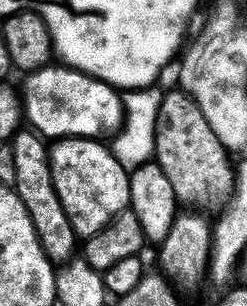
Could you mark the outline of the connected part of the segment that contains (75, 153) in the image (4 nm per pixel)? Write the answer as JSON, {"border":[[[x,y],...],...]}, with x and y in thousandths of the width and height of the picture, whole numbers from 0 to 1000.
{"border":[[[247,454],[202,484],[206,562],[231,644],[279,696],[308,771],[368,781],[530,670],[530,578],[453,484],[393,454]]]}

